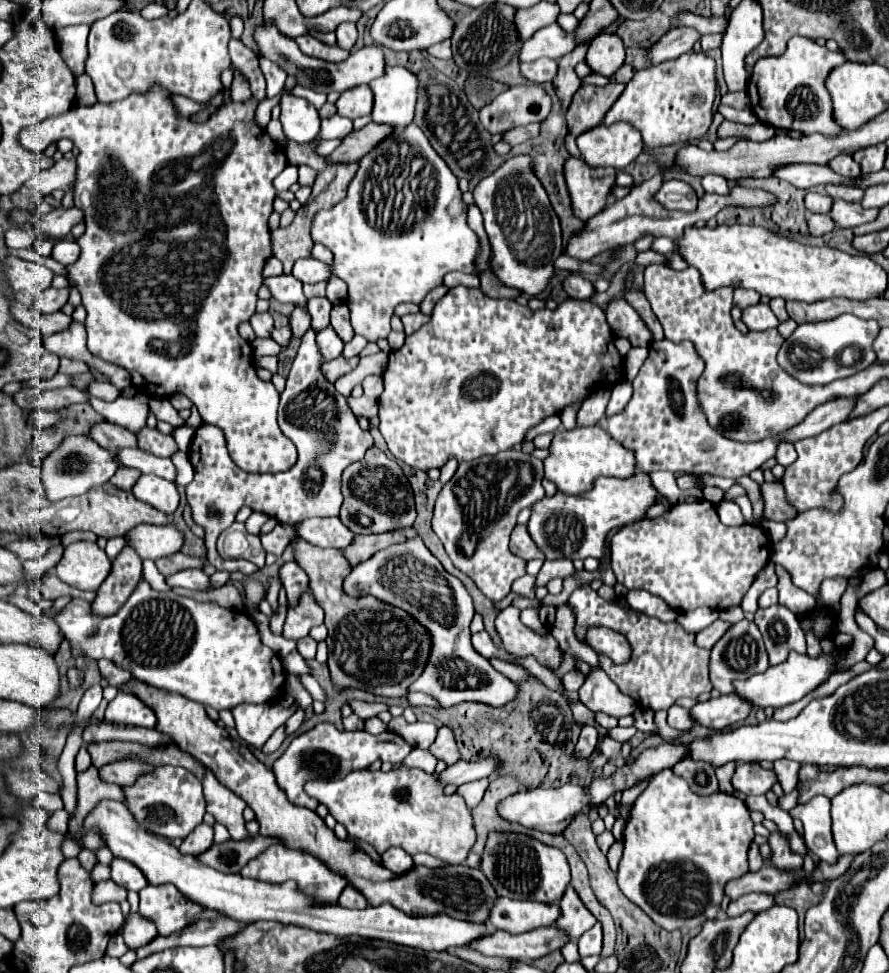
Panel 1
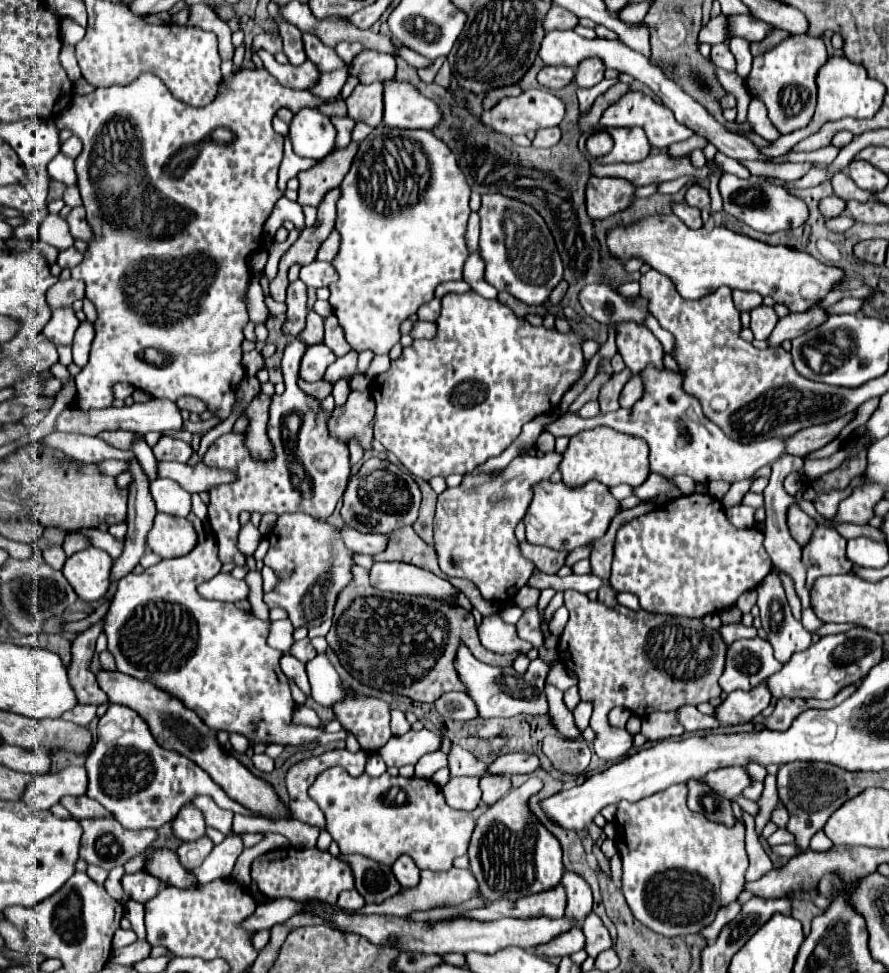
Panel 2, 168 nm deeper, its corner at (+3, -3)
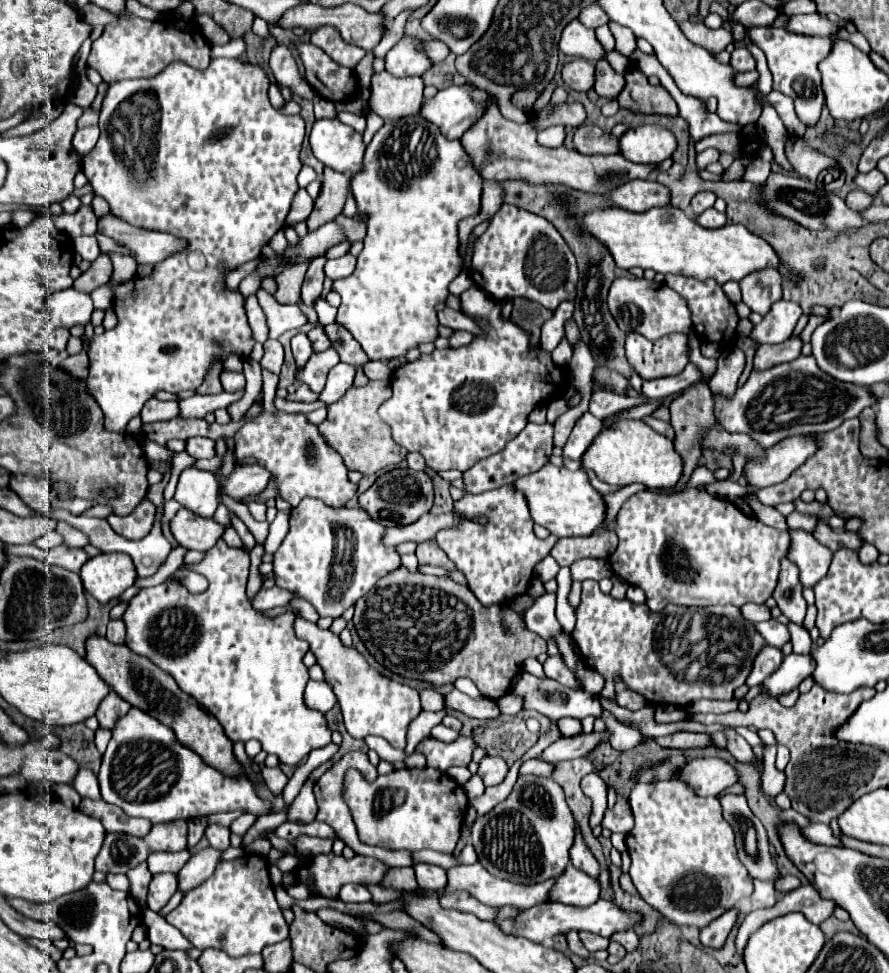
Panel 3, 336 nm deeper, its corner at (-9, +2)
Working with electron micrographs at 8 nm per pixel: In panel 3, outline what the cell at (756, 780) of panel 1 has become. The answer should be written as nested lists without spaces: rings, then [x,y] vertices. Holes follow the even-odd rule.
[[[700,758],[690,760],[680,774],[696,794],[700,796],[718,796],[734,782],[738,782],[738,772],[722,758]]]

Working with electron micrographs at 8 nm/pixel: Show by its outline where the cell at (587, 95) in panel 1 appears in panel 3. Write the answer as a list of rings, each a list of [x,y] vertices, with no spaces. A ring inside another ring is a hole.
[[[630,68],[624,78],[626,86],[618,94],[618,102],[622,108],[654,114],[678,114],[676,102],[666,88],[652,86],[646,76],[640,74],[636,68]]]

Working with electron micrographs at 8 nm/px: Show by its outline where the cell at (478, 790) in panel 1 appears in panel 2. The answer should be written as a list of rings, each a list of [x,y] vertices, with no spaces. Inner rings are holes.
[[[488,773],[480,779],[480,789],[482,789],[482,803],[492,805],[512,789],[512,781],[510,781],[508,775]]]

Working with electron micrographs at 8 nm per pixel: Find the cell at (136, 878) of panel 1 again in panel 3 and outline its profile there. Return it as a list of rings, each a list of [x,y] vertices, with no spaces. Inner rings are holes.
[[[162,872],[162,874],[154,874],[150,884],[148,884],[148,908],[154,912],[160,912],[170,896],[176,892],[178,888],[178,876],[172,872]]]

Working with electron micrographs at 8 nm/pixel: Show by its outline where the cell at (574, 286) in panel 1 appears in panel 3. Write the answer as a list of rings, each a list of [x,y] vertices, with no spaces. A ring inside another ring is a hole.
[[[616,278],[608,292],[608,310],[614,316],[616,324],[624,332],[640,332],[648,340],[658,340],[660,336],[672,334],[672,332],[692,332],[692,320],[688,306],[684,304],[684,298],[672,292],[666,284],[650,282],[646,278]]]

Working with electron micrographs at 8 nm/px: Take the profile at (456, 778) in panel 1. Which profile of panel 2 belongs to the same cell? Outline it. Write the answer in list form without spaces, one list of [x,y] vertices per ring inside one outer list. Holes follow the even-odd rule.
[[[508,753],[508,755],[500,755],[492,765],[488,765],[488,773],[498,773],[498,775],[532,773],[538,767],[540,767],[538,755],[530,755],[530,753]]]

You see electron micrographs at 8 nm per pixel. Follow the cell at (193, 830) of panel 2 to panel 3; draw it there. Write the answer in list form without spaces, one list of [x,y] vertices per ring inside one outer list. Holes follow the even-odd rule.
[[[208,824],[204,836],[208,838],[208,842],[210,842],[214,848],[226,850],[226,848],[230,846],[230,830],[224,828],[224,826],[220,826],[220,824]]]

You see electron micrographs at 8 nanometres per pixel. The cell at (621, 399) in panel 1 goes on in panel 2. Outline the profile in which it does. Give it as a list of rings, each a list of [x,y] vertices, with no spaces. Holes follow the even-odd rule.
[[[632,375],[620,393],[620,405],[632,407],[644,395],[644,381],[640,375]]]

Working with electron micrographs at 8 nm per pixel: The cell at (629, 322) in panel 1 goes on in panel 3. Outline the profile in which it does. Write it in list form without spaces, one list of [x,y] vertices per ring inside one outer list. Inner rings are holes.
[[[638,332],[626,336],[626,358],[644,380],[676,376],[688,364],[688,336],[670,334],[668,340],[646,340]]]

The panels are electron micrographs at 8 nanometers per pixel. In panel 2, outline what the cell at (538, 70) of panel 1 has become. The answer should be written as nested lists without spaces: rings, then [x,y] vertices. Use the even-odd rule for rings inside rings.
[[[544,67],[538,73],[538,83],[552,91],[566,87],[568,83],[572,83],[572,79],[574,79],[574,69],[568,67]]]

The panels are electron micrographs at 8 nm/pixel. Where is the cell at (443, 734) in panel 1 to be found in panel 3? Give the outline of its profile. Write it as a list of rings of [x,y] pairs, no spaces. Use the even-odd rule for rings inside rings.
[[[484,756],[478,764],[478,776],[484,780],[486,786],[500,784],[508,772],[508,764],[502,758],[494,756]]]

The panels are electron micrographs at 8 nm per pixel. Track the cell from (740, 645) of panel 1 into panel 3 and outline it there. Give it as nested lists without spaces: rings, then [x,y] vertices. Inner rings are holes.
[[[766,644],[758,656],[754,658],[754,664],[752,664],[752,670],[750,670],[750,676],[746,680],[746,686],[758,686],[762,680],[766,680],[768,676],[772,676],[772,672],[776,672],[780,668],[784,660],[784,654],[780,648],[776,646],[770,646]]]

